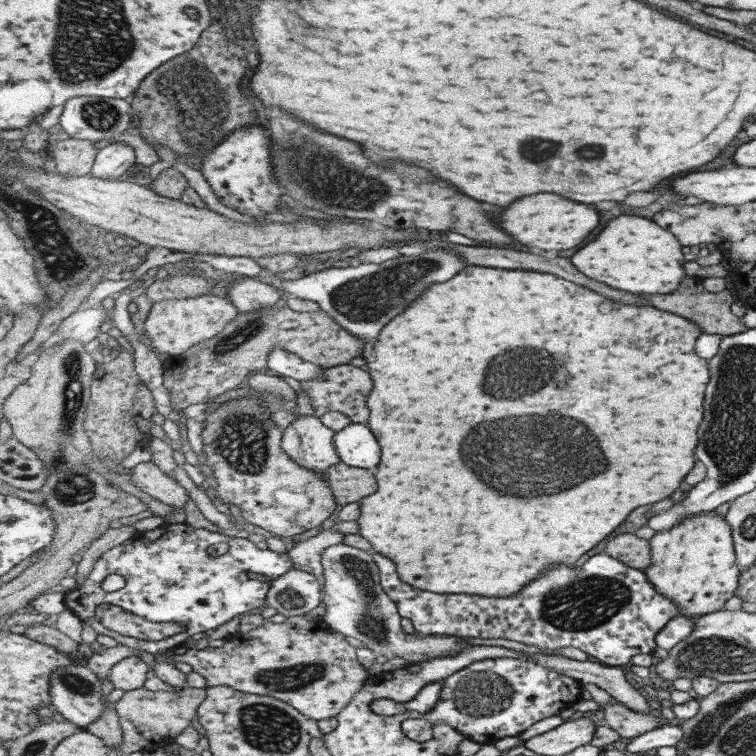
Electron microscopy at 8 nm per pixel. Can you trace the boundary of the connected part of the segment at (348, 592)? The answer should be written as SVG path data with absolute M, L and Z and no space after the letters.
M337 544L335 546L330 546L323 554L321 554L321 558L318 560L319 563L323 564L323 570L325 570L325 587L322 585L323 592L323 603L325 604L325 615L323 617L323 624L327 624L332 628L333 631L343 634L347 637L352 637L357 639L361 643L363 643L367 649L373 650L377 655L383 655L384 657L390 658L403 658L407 660L407 664L417 664L419 662L425 662L427 660L435 660L436 658L443 658L449 656L457 656L459 653L463 653L463 651L467 651L467 648L472 648L465 646L465 642L461 642L459 638L455 638L455 636L449 635L429 635L429 636L419 636L419 634L407 634L403 628L401 628L401 619L402 616L399 613L399 608L397 602L391 599L391 596L387 595L387 592L383 590L383 574L379 571L379 565L377 563L377 559L374 558L373 552L371 551L363 551L359 548L355 548L353 546L348 546L347 544Z

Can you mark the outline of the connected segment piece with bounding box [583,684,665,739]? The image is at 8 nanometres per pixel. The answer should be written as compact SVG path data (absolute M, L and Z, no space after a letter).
M584 684L583 689L589 692L591 699L601 705L604 711L604 720L613 730L617 731L623 738L635 738L647 732L657 730L665 724L659 714L637 714L635 710L629 710L622 706L619 700L603 690L596 684Z

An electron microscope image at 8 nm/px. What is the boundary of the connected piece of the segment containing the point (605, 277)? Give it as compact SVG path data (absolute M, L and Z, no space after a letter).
M619 216L615 218L593 242L589 242L583 250L579 250L571 262L589 278L609 284L627 292L643 292L643 294L669 294L680 287L683 278L683 246L669 230L661 228L657 222L641 216Z

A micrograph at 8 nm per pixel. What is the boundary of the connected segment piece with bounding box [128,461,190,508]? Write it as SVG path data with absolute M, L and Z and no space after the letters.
M153 462L138 463L133 466L130 473L128 477L131 484L162 503L183 508L189 502L188 490L169 474L163 473L163 470Z

